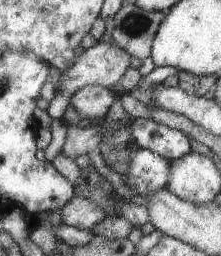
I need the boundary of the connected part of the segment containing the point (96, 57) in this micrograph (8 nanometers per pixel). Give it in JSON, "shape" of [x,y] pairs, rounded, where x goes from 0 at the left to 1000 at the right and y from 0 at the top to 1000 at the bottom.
{"shape":[[[471,152],[430,168],[416,184],[385,191],[376,207],[339,223],[339,246],[303,270],[303,277],[276,277],[271,328],[249,332],[244,383],[222,395],[222,418],[213,441],[235,465],[276,469],[290,453],[294,426],[312,402],[317,379],[353,348],[385,340],[389,332],[457,332],[457,340],[489,340],[529,348],[543,313],[575,285],[584,258],[588,215],[575,199],[538,191],[493,152]]]}

